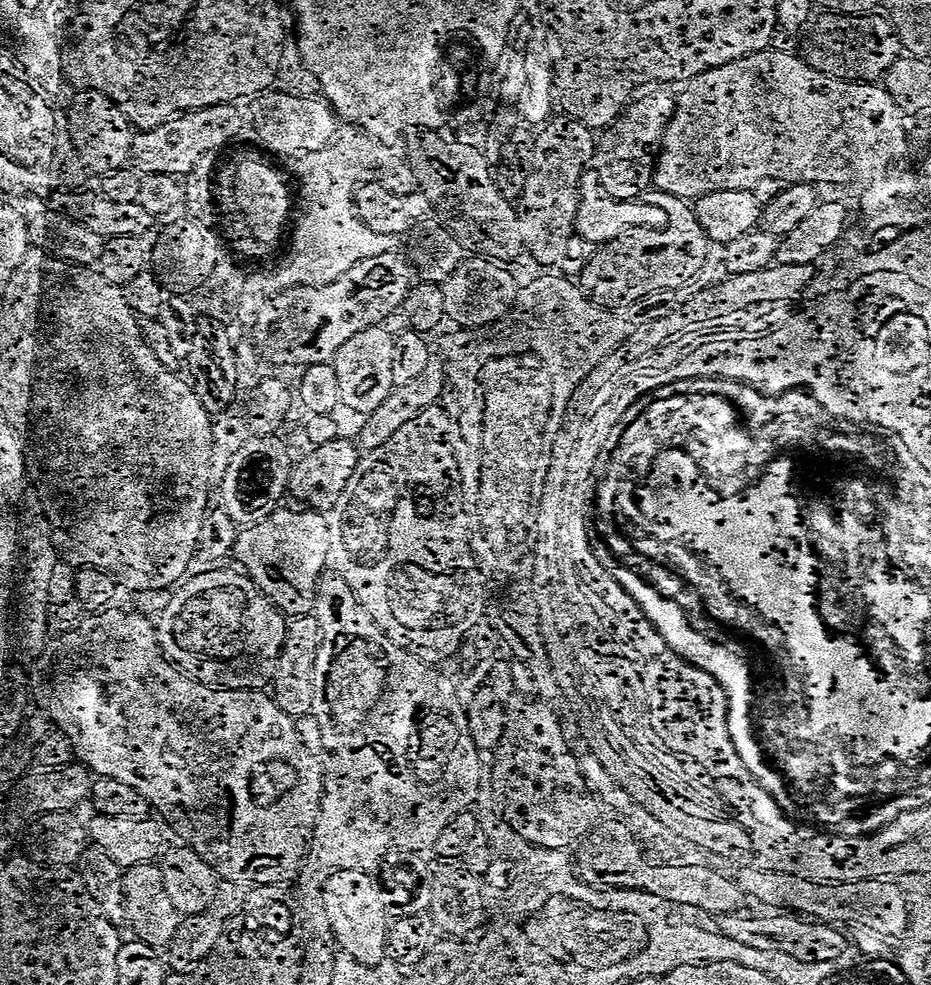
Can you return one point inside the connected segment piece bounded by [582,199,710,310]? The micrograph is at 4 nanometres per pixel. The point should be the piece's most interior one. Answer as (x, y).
(643, 262)

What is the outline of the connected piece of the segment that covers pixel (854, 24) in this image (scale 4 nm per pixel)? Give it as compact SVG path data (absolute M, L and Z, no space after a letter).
M824 14L821 20L819 17L815 21L811 29L812 37L808 40L808 49L802 52L803 59L807 60L814 70L839 80L849 80L855 84L874 84L883 81L890 66L894 66L894 62L902 59L902 49L891 19L881 16Z

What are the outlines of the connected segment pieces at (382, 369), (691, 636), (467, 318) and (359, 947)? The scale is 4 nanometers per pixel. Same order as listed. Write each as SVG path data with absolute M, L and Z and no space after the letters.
M381 326L362 330L362 334L354 334L342 350L338 350L334 361L338 370L338 383L342 390L342 405L352 412L357 412L360 418L367 418L376 412L386 398L396 391L394 386L394 346L396 336L387 332L387 327Z
M595 532L594 535L590 537L590 547L593 554L597 556L598 562L602 562L602 565L606 566L610 574L617 579L618 583L633 596L634 602L637 603L643 619L648 619L647 623L660 631L665 645L667 645L675 655L687 660L688 663L693 664L695 668L701 668L703 672L713 676L713 678L715 678L724 688L748 688L748 684L746 684L746 674L744 674L744 670L742 670L740 666L736 666L734 660L730 660L732 656L730 656L728 652L720 650L720 648L710 646L710 644L704 642L700 636L696 636L694 632L690 632L678 608L674 608L672 604L668 604L668 602L656 598L656 594L652 594L650 590L646 590L632 574L628 574L626 570L622 570L622 568L614 562L614 558L610 556L608 548L604 546L604 542L598 538L598 532Z
M468 258L464 265L443 284L446 304L445 314L449 321L453 320L460 330L472 330L468 328L484 328L487 324L496 324L508 311L515 309L518 304L518 291L516 292L516 280L507 272L503 263L487 258Z
M346 870L336 872L329 878L324 887L324 905L326 914L330 918L332 932L336 936L339 951L349 960L356 960L362 966L376 968L385 963L388 956L388 929L390 921L386 914L386 905L382 902L382 890L380 881L373 873L359 872L358 870Z

